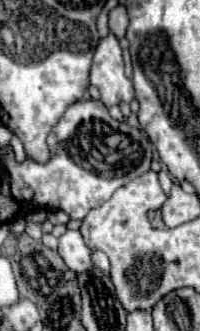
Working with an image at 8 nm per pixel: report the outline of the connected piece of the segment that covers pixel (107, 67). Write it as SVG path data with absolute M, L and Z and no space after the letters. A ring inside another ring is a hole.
M114 34L100 40L90 68L90 84L100 90L100 100L110 108L134 100L134 86L124 74L122 48Z

